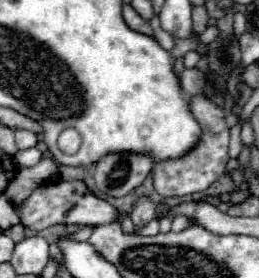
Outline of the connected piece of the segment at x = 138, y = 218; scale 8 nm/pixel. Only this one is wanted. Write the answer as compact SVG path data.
M147 196L137 198L137 202L135 202L133 210L131 210L131 218L133 218L133 224L135 226L147 224L149 220L155 218L155 204Z

